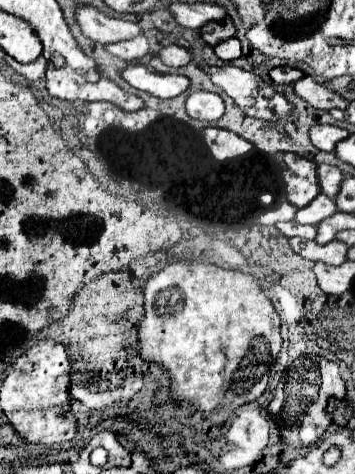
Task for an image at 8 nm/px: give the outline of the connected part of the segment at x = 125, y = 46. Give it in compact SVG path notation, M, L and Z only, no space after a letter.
M145 35L127 39L127 41L117 41L117 43L109 43L105 45L105 49L113 55L137 55L137 57L123 57L129 63L137 63L141 57L145 57L149 53L149 41Z

